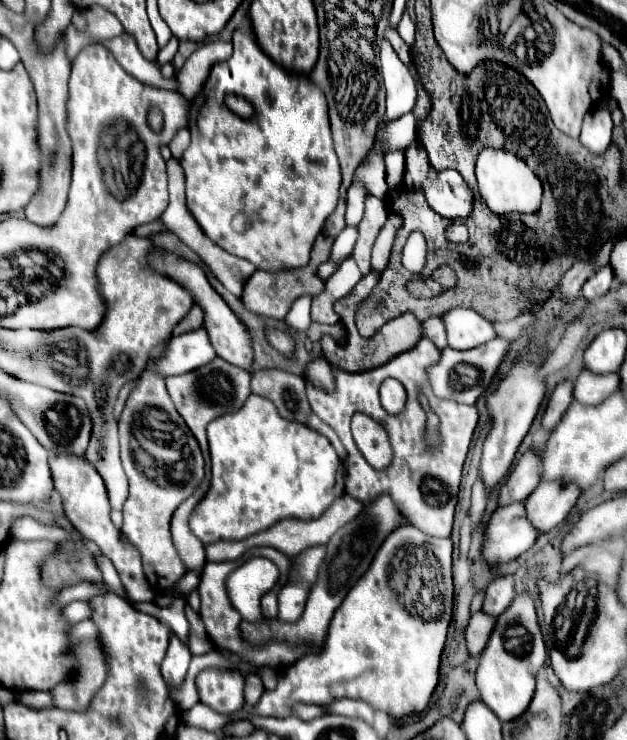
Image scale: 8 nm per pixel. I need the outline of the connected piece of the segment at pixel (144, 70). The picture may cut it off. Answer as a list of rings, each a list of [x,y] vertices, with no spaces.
[[[127,32],[119,34],[117,38],[105,42],[105,46],[113,52],[113,56],[117,58],[117,62],[123,66],[125,72],[129,72],[131,76],[135,76],[141,82],[147,82],[151,86],[159,86],[165,90],[175,90],[175,80],[163,80],[159,68],[155,66],[155,62],[149,62],[141,52],[139,46],[135,42],[135,38]]]

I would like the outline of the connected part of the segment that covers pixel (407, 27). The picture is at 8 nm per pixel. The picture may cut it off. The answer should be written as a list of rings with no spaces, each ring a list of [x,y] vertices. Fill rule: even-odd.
[[[407,8],[403,12],[403,18],[401,18],[401,22],[399,22],[399,26],[397,26],[397,32],[401,34],[401,38],[411,46],[411,44],[415,41],[415,33],[416,33],[416,24],[411,20],[409,16],[409,12],[407,12]]]

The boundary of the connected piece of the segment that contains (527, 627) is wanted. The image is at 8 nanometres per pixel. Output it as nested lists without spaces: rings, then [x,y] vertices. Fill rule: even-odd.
[[[527,590],[517,592],[513,604],[501,616],[497,616],[495,628],[485,650],[479,656],[477,666],[477,688],[481,700],[497,714],[501,722],[513,720],[521,716],[521,712],[525,712],[525,706],[529,706],[529,700],[535,692],[535,676],[545,660],[547,648],[537,622],[535,600]]]

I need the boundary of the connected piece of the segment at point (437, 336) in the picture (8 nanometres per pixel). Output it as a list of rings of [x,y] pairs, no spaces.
[[[429,318],[421,324],[421,334],[423,338],[429,338],[439,350],[447,346],[447,340],[445,340],[445,326],[441,324],[439,318]]]

